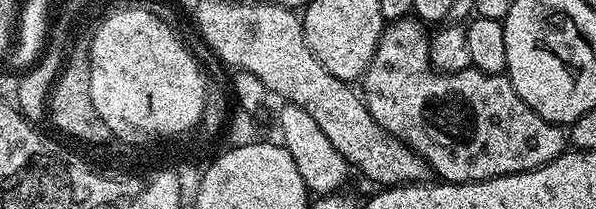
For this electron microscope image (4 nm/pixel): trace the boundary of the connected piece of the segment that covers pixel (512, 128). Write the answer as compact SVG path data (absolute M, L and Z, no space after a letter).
M404 18L395 20L385 25L385 31L381 33L377 49L373 55L372 62L367 66L363 77L363 85L365 84L365 92L363 91L363 99L367 110L370 111L371 117L379 126L395 135L403 138L405 143L409 145L419 155L424 156L426 163L434 173L438 172L440 179L445 182L468 182L470 180L490 180L496 176L510 176L516 172L530 172L536 168L541 168L545 164L551 163L555 158L559 158L562 152L567 148L567 132L560 124L552 124L547 122L539 114L535 114L535 110L531 110L531 106L527 106L527 102L523 102L523 98L519 98L519 94L515 94L515 86L511 86L508 75L487 74L480 72L478 68L472 66L464 68L461 72L438 72L433 67L433 63L429 61L429 42L430 33L427 32L426 25L416 18Z

